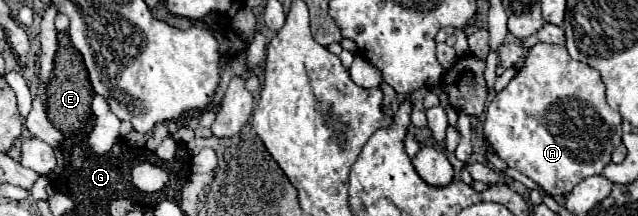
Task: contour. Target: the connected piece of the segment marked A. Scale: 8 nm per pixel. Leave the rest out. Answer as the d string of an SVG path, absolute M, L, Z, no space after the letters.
M537 44L529 50L525 64L519 68L515 78L491 100L485 112L483 136L509 168L517 168L551 196L565 196L581 180L601 174L605 164L609 164L613 148L621 144L621 116L607 104L605 84L597 70L573 60L565 46Z

